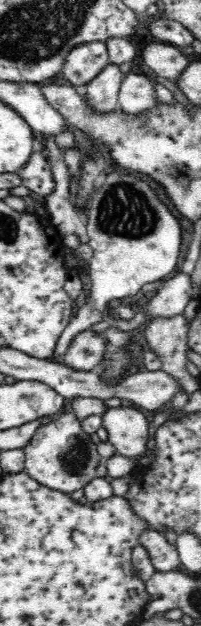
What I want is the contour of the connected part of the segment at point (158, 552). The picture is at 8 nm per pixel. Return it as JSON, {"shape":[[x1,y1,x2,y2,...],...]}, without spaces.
{"shape":[[157,531,143,532,139,535,138,545,147,551,156,572,175,571,181,565,176,547,171,547]]}

